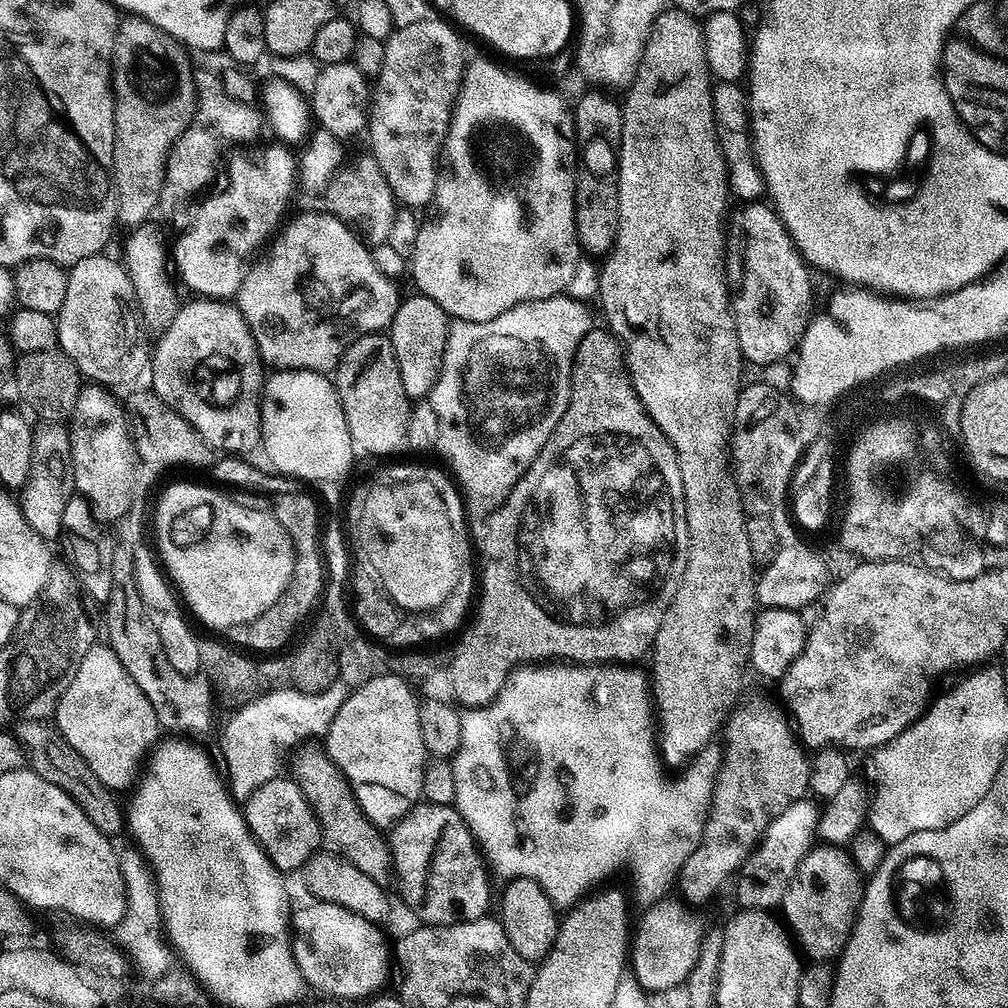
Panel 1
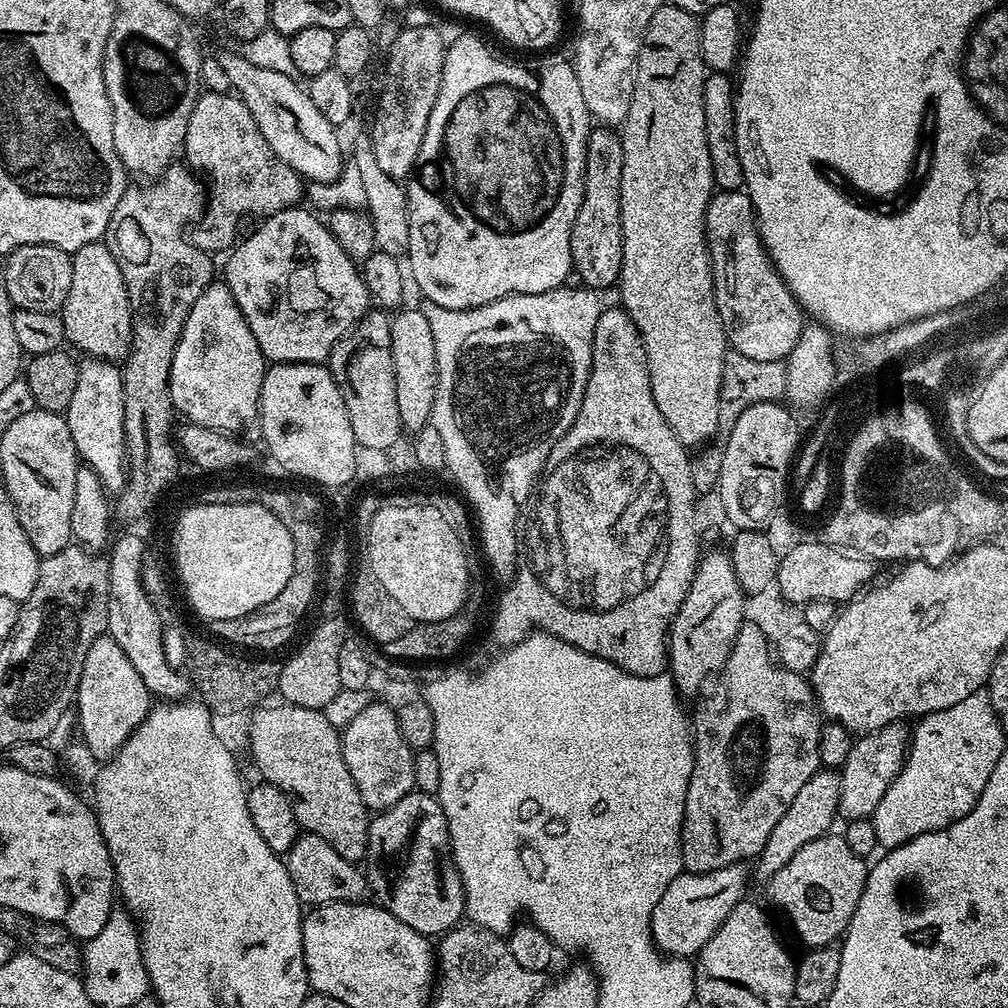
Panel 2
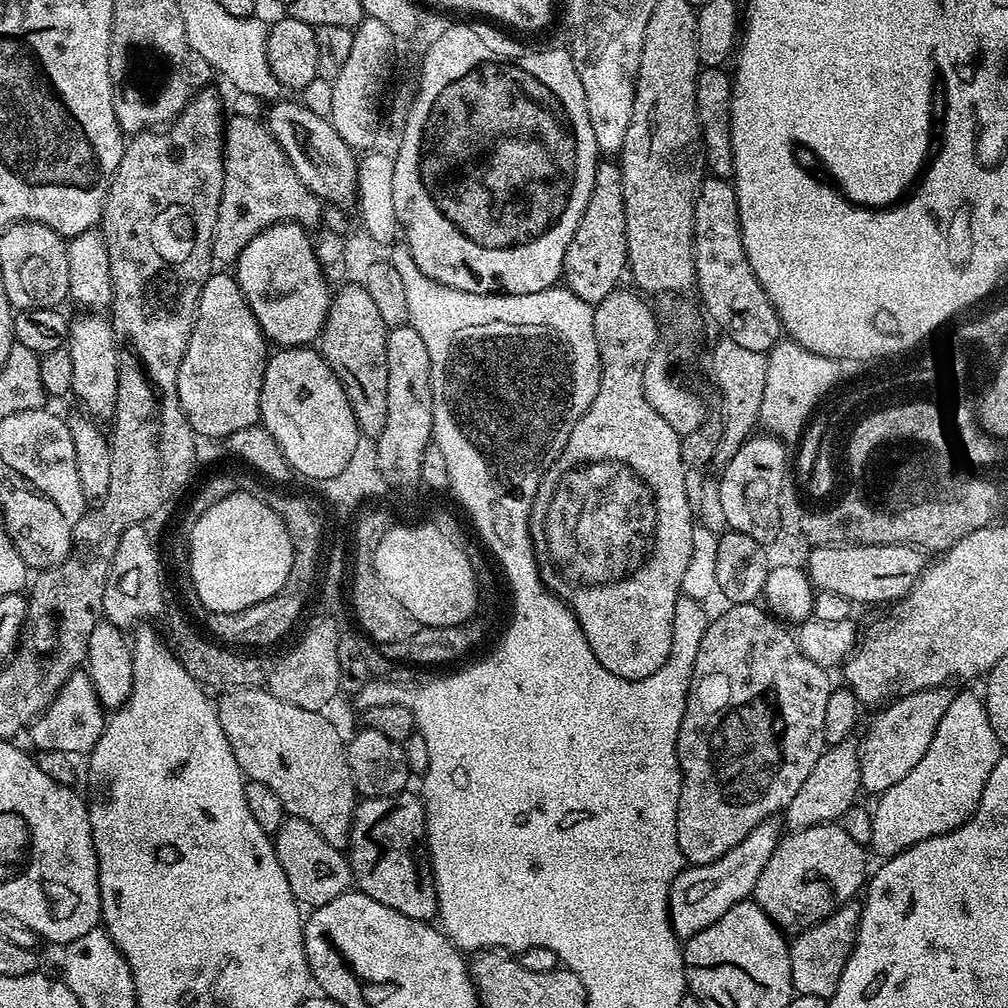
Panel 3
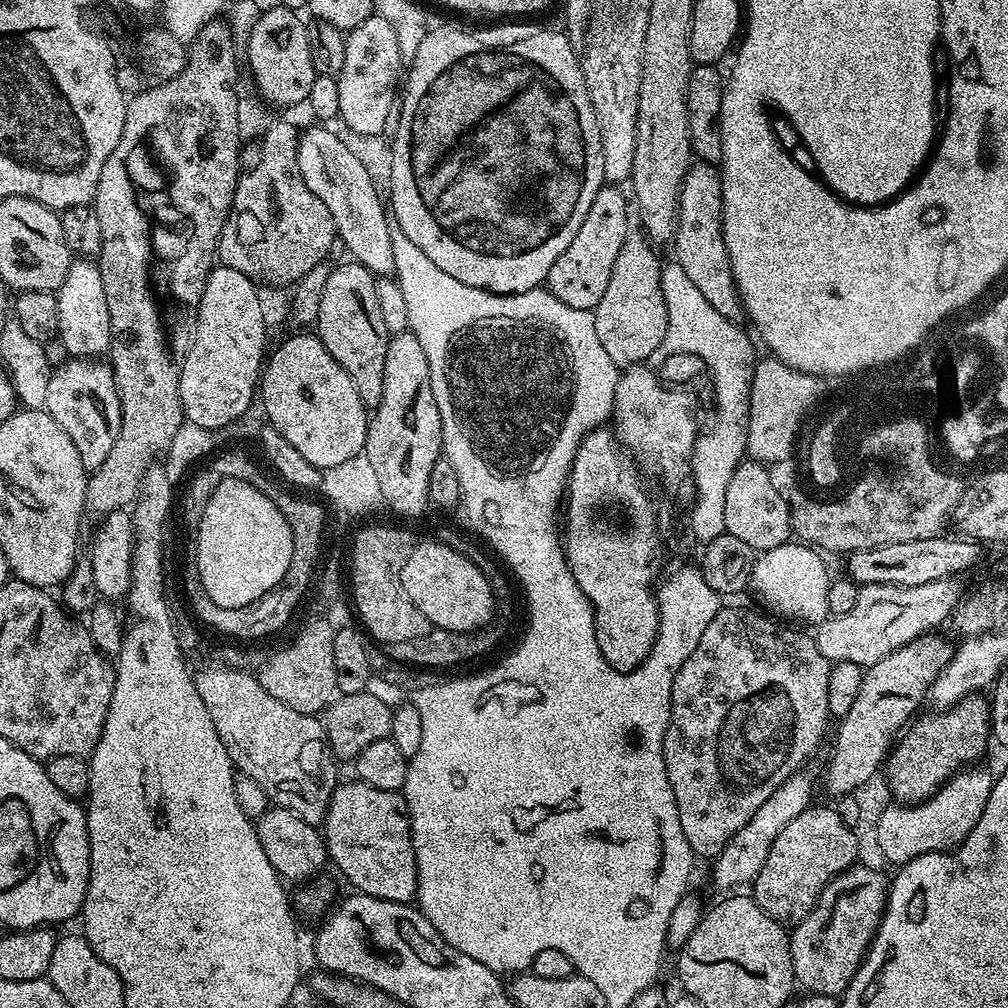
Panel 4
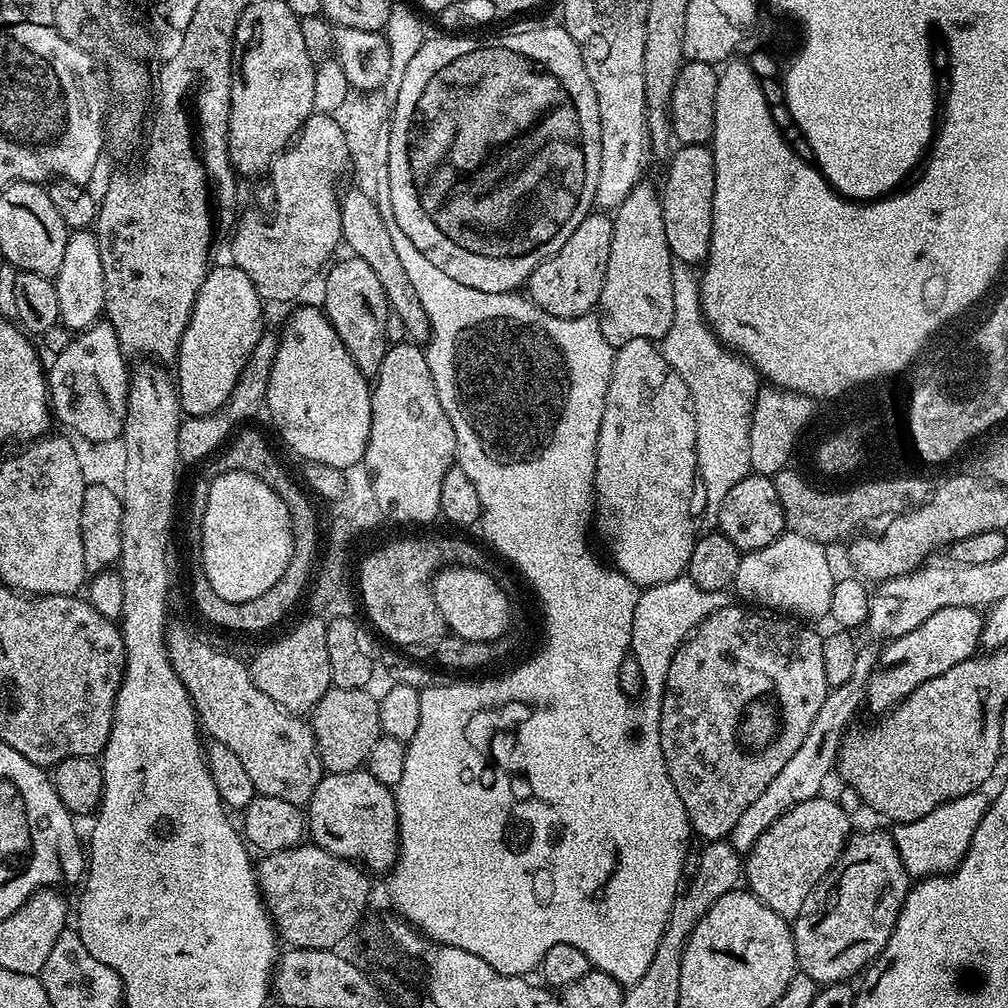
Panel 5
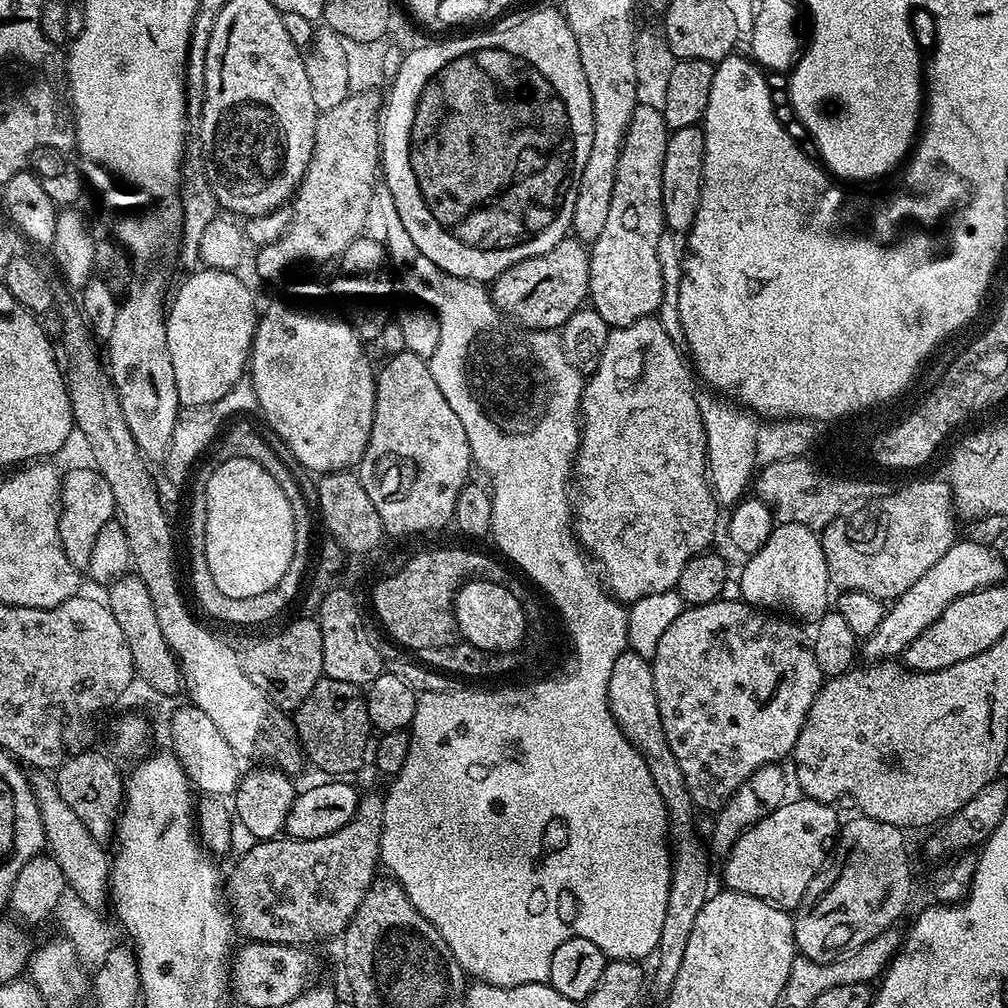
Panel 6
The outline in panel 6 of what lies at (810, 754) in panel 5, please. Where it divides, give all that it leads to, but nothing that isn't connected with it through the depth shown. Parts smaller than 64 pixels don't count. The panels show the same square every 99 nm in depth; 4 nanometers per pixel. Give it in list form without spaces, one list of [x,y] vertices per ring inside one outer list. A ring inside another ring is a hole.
[[[957,539],[956,543],[910,586],[902,595],[887,605],[882,622],[878,622],[878,630],[874,634],[863,637],[862,656],[865,661],[879,662],[889,658],[899,657],[918,636],[926,630],[959,596],[978,592],[982,588],[999,585],[1004,576],[1006,561],[1003,560],[987,543],[979,544],[976,540]]]

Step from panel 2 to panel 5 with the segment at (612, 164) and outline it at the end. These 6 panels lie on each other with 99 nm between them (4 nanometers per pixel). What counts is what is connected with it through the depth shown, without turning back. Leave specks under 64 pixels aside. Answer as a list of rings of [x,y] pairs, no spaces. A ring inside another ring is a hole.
[[[593,210],[588,213],[588,216],[578,222],[578,230],[574,230],[574,234],[570,234],[570,238],[566,238],[566,242],[562,242],[562,250],[558,250],[550,258],[546,258],[539,264],[534,271],[528,275],[526,281],[526,295],[528,299],[535,302],[539,308],[546,310],[546,314],[554,314],[558,318],[578,318],[579,316],[589,315],[599,305],[600,295],[602,294],[602,282],[606,278],[606,262],[610,258],[610,238],[612,237],[612,216],[604,210]]]

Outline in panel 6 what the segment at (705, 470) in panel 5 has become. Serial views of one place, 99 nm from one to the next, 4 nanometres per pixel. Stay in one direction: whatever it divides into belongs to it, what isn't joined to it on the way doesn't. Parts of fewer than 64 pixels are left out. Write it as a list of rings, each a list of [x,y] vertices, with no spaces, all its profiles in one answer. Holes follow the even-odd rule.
[[[710,396],[699,399],[700,416],[703,419],[705,434],[706,470],[713,495],[726,506],[741,499],[747,491],[746,486],[753,479],[757,462],[757,423],[755,419],[733,401]]]

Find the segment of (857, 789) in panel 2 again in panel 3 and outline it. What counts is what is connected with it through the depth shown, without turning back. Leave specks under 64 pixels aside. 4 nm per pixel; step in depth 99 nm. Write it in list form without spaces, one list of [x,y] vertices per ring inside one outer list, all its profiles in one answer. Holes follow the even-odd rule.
[[[948,686],[927,688],[901,695],[880,710],[885,712],[877,714],[864,742],[858,746],[860,786],[865,793],[879,794],[890,790],[894,782],[902,782],[902,778],[906,778],[906,774],[910,774],[910,770],[922,762],[922,754],[926,754],[934,738],[934,730],[938,730],[938,722],[942,722],[942,714],[946,714],[953,695],[953,689]]]

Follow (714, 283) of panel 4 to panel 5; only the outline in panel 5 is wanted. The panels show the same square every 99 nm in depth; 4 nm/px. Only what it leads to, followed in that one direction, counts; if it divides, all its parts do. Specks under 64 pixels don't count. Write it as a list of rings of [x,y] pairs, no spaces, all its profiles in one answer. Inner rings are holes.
[[[685,144],[676,148],[660,197],[662,222],[666,222],[666,242],[673,257],[691,266],[707,261],[712,237],[712,207],[714,206],[714,158],[711,147]]]

